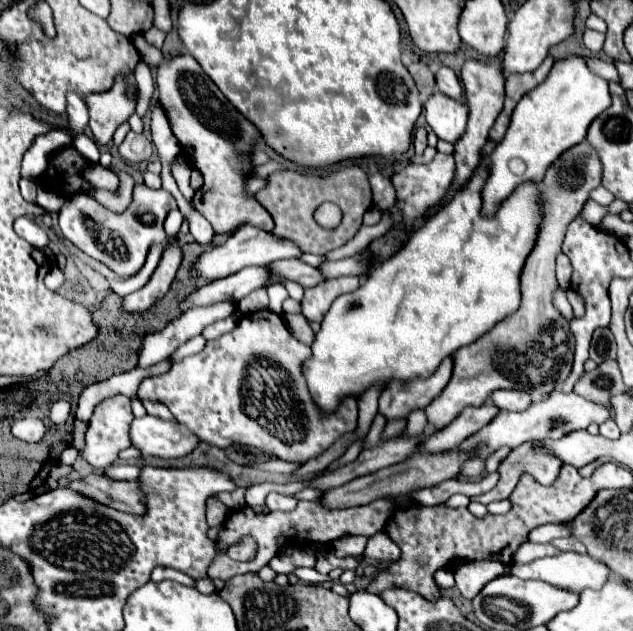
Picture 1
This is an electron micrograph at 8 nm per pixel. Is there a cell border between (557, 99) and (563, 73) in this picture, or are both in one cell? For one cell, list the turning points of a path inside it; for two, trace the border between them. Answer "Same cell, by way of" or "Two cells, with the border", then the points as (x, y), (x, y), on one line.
Same cell, by way of (556, 86)

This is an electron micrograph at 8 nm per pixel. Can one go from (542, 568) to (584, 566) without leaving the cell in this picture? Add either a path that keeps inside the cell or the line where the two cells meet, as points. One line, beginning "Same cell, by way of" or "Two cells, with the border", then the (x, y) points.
Same cell, by way of (563, 569)

